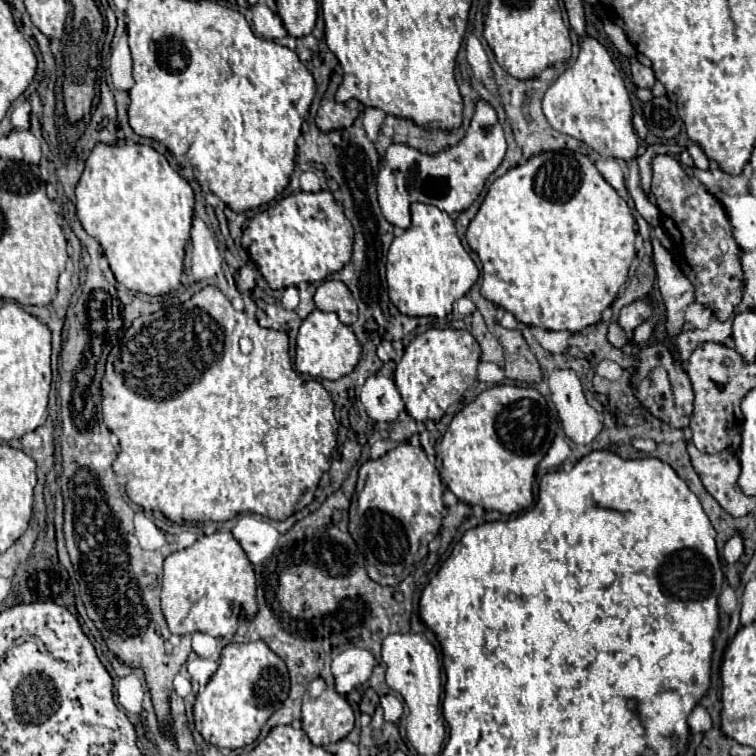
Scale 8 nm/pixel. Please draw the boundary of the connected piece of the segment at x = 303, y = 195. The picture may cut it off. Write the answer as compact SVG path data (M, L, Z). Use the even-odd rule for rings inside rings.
M299 192L281 198L265 212L251 218L243 232L243 248L257 264L267 284L273 290L281 290L301 282L321 282L329 274L339 272L351 260L353 226L331 192Z

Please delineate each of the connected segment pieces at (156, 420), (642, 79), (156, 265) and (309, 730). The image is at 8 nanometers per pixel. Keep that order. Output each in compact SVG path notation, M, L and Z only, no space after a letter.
M207 286L191 300L163 308L155 314L141 316L133 322L133 326L119 340L117 348L107 358L107 370L101 384L103 392L103 422L105 426L119 438L121 450L113 462L115 474L125 478L125 492L131 502L143 506L145 510L161 512L171 522L225 522L243 512L253 512L267 516L271 520L287 520L293 512L297 512L299 496L311 488L317 490L323 472L329 470L329 458L335 448L335 432L313 432L315 426L337 426L333 416L333 402L329 392L317 380L305 380L297 374L289 360L289 340L285 332L261 328L255 318L245 312L237 312L225 294L217 286Z
M631 60L631 74L633 74L633 82L639 88L653 88L655 76L653 76L653 70L651 68L639 64L637 60Z
M99 144L99 148L95 148L95 152L91 152L87 158L83 176L77 186L77 218L81 226L101 244L117 282L133 292L147 296L165 296L181 286L183 258L185 246L189 242L193 208L195 192L189 182L169 166L163 154L145 144Z
M323 678L311 682L303 696L301 728L315 746L339 742L353 730L353 710L345 696L327 688Z

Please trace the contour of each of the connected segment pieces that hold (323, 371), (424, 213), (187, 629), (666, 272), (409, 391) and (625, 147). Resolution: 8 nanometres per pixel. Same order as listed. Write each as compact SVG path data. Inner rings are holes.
M313 310L301 324L297 334L297 356L295 356L295 368L301 374L309 374L313 378L325 378L325 380L339 380L341 376L347 376L353 372L361 358L361 346L351 330L351 326L345 326L339 322L337 314L333 312L321 312Z
M411 204L411 226L391 242L389 254L387 254L387 286L389 286L389 298L391 302L399 308L401 314L405 316L435 316L435 318L445 318L451 314L453 304L463 298L469 288L475 284L479 278L479 268L471 260L471 256L465 252L461 246L459 236L455 234L455 222L453 218L427 204Z
M215 532L211 536L201 536L193 546L173 552L163 564L163 590L161 590L161 610L167 626L173 634L205 632L211 636L235 634L239 624L249 624L257 612L255 600L255 572L245 556L239 542L231 532Z
M651 230L651 242L655 250L655 268L657 268L657 284L661 290L661 296L667 306L667 332L669 338L675 344L675 336L679 334L683 326L683 314L685 308L695 300L695 290L693 284L687 280L683 270L679 268L679 262L675 260L673 254L669 254Z
M431 328L411 340L403 358L395 368L395 384L405 402L407 412L417 420L439 422L447 408L457 402L477 378L481 348L467 330Z
M589 34L581 38L575 64L567 68L545 92L543 114L557 132L581 140L601 156L623 160L635 158L639 142L631 122L629 92L605 46Z

